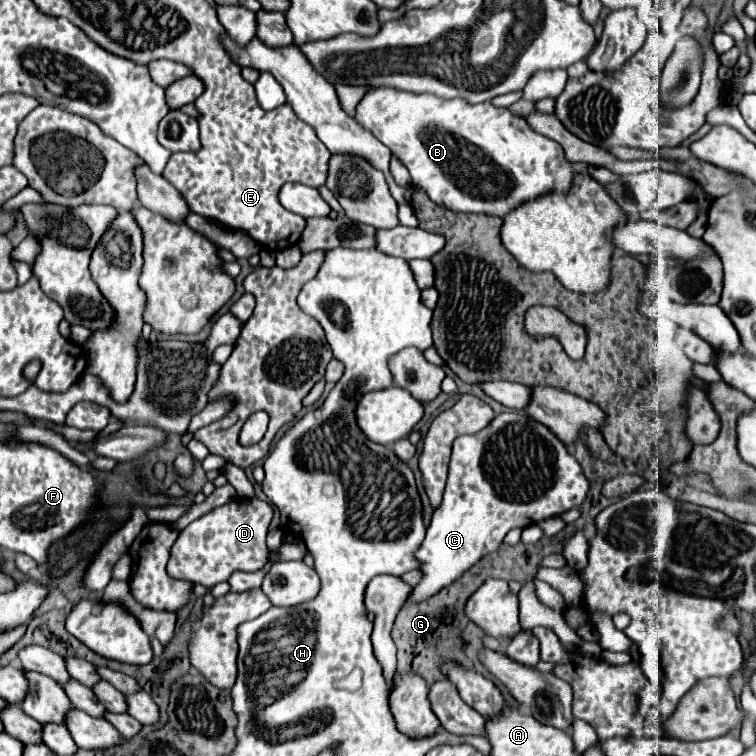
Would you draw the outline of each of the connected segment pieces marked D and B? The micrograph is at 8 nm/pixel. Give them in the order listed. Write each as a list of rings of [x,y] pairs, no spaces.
[[[233,498],[231,502],[203,514],[179,534],[177,542],[171,548],[167,574],[171,578],[191,580],[195,584],[213,588],[219,582],[227,582],[229,576],[237,570],[241,572],[263,570],[263,566],[269,560],[265,538],[269,532],[271,518],[273,518],[271,506],[259,498]]]
[[[371,86],[357,106],[355,120],[387,148],[391,148],[391,152],[407,166],[413,186],[421,188],[435,204],[453,212],[491,214],[503,218],[521,204],[543,194],[569,192],[577,174],[591,176],[589,164],[573,164],[565,160],[561,144],[541,136],[539,132],[533,132],[523,116],[517,116],[507,108],[495,108],[491,102],[469,104],[461,98],[443,100],[433,94],[415,94],[387,86]]]

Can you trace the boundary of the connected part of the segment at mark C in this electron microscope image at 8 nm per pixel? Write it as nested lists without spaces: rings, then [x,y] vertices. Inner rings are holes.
[[[497,414],[481,432],[459,436],[453,442],[449,478],[443,500],[433,512],[427,536],[415,552],[423,562],[423,580],[409,600],[425,600],[457,580],[479,558],[499,548],[505,534],[581,506],[589,480],[565,444],[529,414]]]

